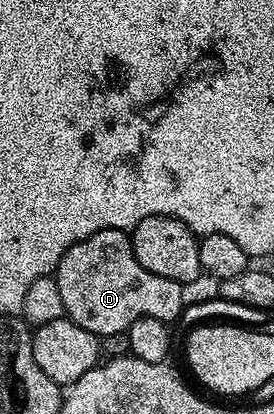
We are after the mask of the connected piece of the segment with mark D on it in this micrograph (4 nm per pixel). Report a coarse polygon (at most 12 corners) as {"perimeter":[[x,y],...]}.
{"perimeter":[[103,229],[67,249],[65,315],[98,337],[139,317],[172,324],[182,284],[143,269],[132,238]]}

